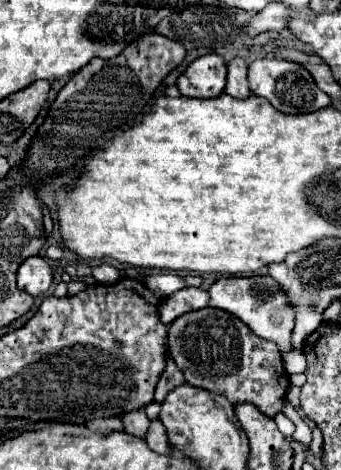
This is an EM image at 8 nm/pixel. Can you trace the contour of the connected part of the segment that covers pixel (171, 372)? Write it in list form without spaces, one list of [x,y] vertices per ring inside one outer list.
[[[168,360],[166,370],[164,370],[164,374],[160,376],[160,382],[158,382],[158,386],[156,386],[154,400],[162,404],[164,398],[168,396],[168,392],[172,392],[174,388],[178,388],[178,386],[182,386],[182,384],[184,384],[184,376],[182,376],[182,372],[180,372],[178,366],[174,364],[174,360]]]

